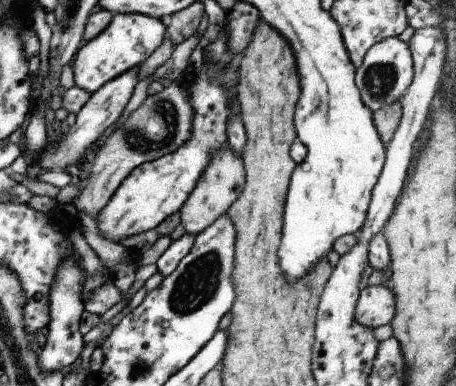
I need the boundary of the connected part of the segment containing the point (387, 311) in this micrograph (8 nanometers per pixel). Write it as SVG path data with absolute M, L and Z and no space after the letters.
M367 286L361 290L354 309L355 319L371 329L391 324L395 315L395 296L390 287Z

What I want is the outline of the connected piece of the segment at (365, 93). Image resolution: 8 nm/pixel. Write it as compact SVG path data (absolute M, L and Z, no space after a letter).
M390 37L374 44L363 58L362 66L355 72L355 83L361 92L362 102L373 114L401 100L414 76L413 58L407 43L398 37Z

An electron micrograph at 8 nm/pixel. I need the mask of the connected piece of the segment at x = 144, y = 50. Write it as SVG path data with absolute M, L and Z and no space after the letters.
M140 13L113 14L110 24L74 55L74 82L78 88L92 94L123 72L140 66L162 42L167 28L163 20Z

